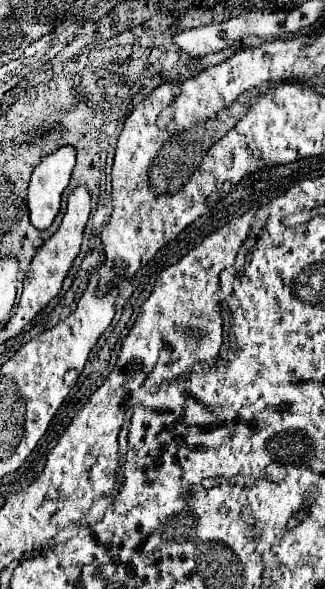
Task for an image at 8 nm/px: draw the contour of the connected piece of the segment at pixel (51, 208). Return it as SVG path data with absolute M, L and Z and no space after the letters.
M61 146L33 168L27 190L27 208L29 220L37 230L47 230L57 216L61 194L69 184L73 166L75 148Z

